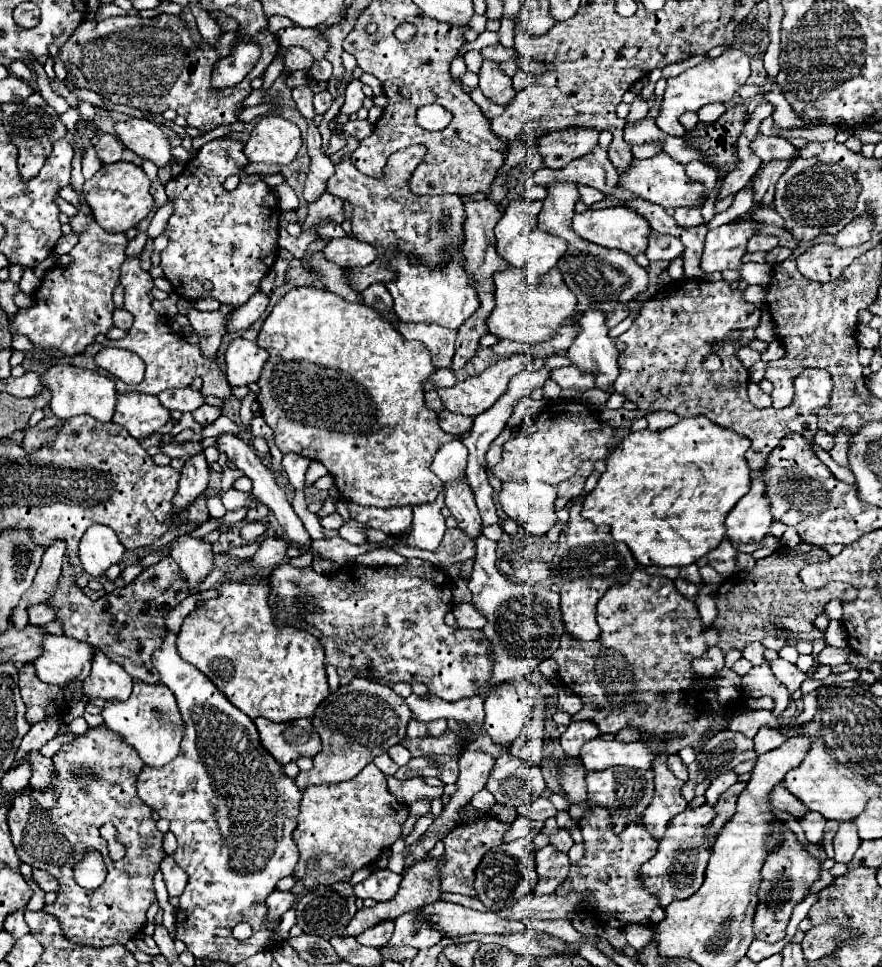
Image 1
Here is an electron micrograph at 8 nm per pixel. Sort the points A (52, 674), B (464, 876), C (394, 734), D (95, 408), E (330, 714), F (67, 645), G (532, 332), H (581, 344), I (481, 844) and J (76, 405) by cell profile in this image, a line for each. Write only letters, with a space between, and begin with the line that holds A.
A F
B I
C E
D J
G
H

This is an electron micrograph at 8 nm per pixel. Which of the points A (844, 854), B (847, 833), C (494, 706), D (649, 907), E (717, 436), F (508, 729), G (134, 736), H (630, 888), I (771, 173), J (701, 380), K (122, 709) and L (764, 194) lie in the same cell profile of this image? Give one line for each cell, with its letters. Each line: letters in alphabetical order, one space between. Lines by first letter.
A B
C F
D H
E
G K
I L
J

